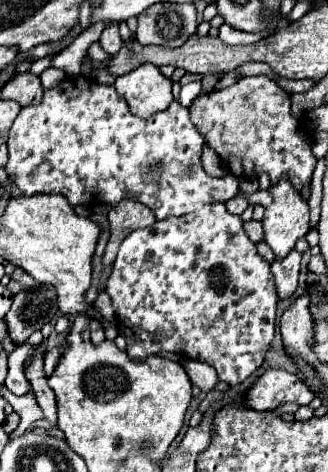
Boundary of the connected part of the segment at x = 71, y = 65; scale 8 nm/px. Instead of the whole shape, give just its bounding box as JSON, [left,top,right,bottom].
[51,24,105,76]

